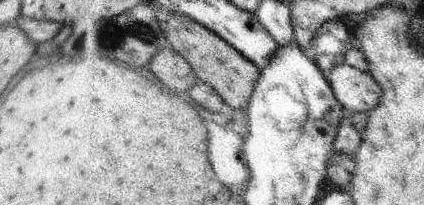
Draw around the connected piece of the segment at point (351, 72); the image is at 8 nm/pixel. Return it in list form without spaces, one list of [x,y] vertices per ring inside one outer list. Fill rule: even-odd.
[[[337,65],[327,76],[347,113],[371,113],[383,99],[383,87],[369,73],[361,73],[357,67]]]

